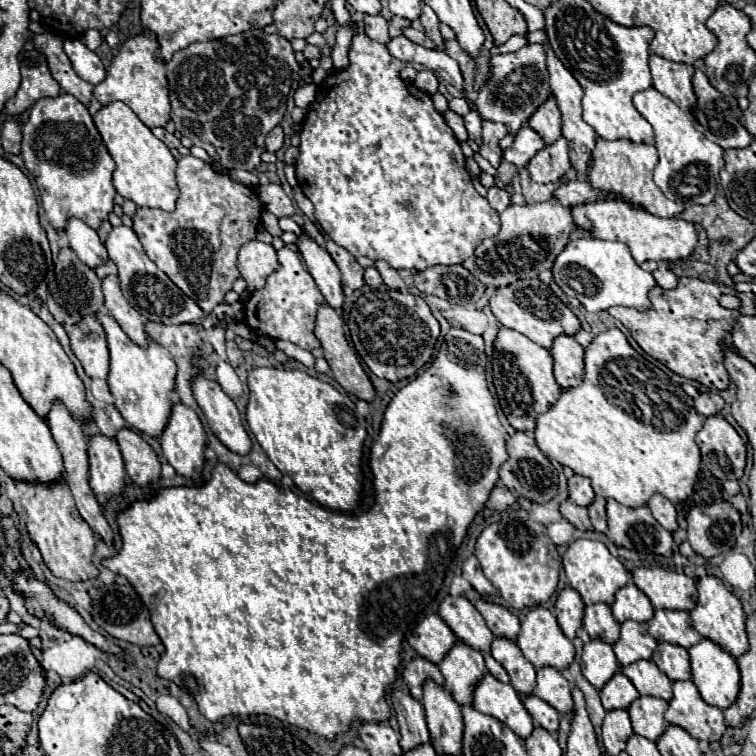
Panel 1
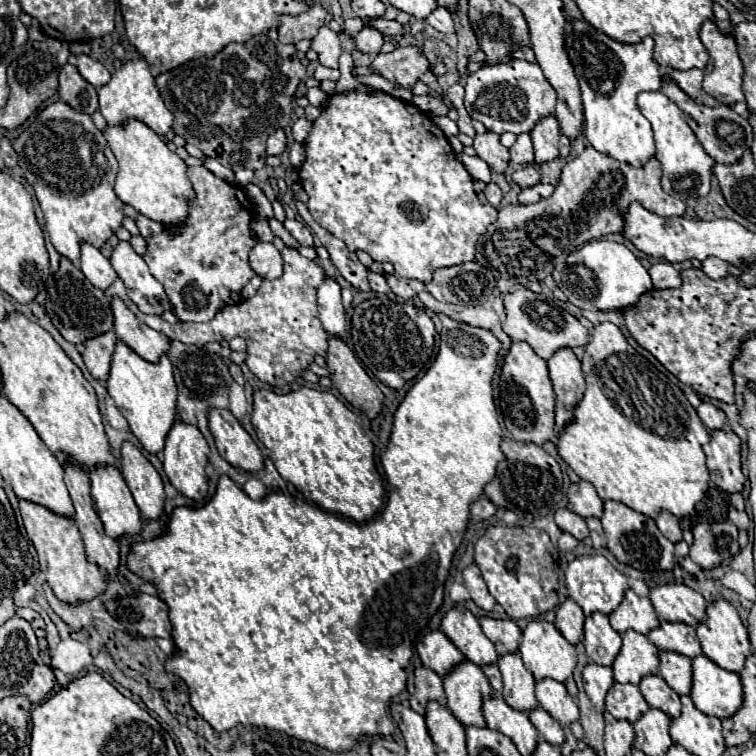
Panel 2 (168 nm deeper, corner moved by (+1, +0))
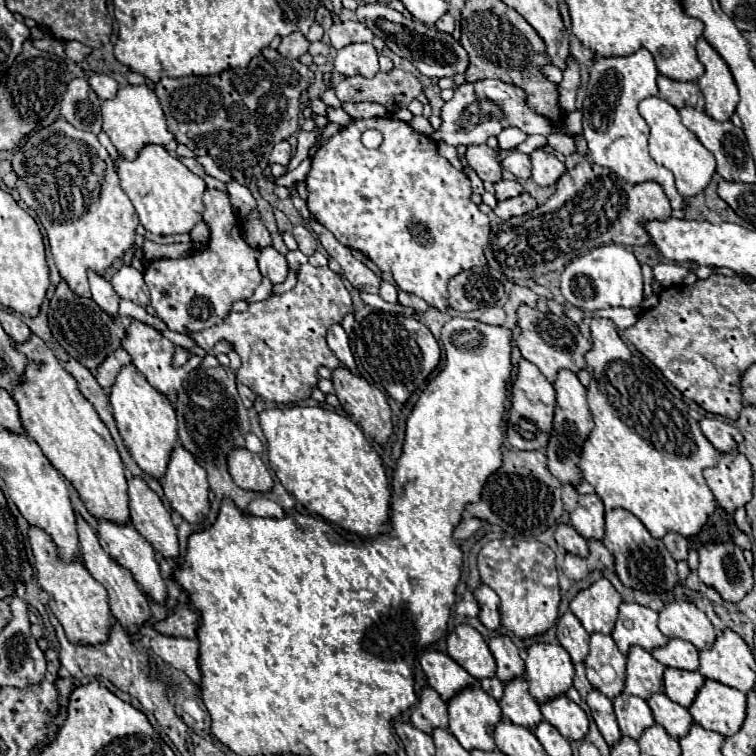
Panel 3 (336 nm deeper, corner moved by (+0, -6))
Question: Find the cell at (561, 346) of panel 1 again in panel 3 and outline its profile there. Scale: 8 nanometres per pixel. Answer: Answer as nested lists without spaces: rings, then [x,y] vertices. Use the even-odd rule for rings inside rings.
[[[569,369],[559,371],[553,387],[557,391],[557,409],[555,409],[553,431],[551,431],[549,445],[547,445],[549,469],[551,469],[551,473],[555,473],[555,477],[559,477],[559,481],[563,485],[569,483],[569,485],[575,487],[581,479],[581,473],[577,469],[579,449],[581,449],[583,441],[587,439],[587,433],[593,429],[593,419],[591,419],[591,413],[589,413],[589,407],[587,407],[587,389],[579,381],[579,377]]]

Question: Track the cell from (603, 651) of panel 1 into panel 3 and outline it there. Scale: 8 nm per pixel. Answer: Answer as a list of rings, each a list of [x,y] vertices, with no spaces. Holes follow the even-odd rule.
[[[591,689],[587,695],[587,705],[591,709],[591,715],[593,715],[601,735],[605,737],[607,745],[611,747],[621,737],[615,713],[613,713],[613,701],[607,695],[603,695],[599,689]]]

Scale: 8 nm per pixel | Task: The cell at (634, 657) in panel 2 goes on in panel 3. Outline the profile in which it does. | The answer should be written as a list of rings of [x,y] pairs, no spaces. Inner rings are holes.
[[[633,645],[627,653],[627,671],[625,671],[625,689],[623,693],[637,697],[651,697],[657,691],[663,691],[663,671],[665,667],[655,661],[655,657],[639,645]]]

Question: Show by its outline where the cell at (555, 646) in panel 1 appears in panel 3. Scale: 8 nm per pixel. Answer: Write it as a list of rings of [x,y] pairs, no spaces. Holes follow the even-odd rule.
[[[533,643],[527,649],[525,679],[529,683],[529,693],[539,703],[565,695],[573,685],[573,675],[573,661],[567,649],[563,649],[561,645]]]

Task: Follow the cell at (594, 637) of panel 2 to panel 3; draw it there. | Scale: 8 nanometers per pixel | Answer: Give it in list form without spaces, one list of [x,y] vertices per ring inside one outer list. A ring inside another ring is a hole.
[[[605,633],[591,635],[591,651],[585,659],[587,679],[595,689],[599,689],[611,699],[623,691],[625,661],[627,657],[617,649],[611,635]]]

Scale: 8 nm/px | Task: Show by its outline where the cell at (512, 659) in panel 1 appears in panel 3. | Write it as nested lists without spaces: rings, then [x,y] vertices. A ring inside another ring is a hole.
[[[515,677],[505,683],[505,693],[499,701],[499,707],[503,711],[503,717],[527,729],[533,729],[539,725],[539,721],[543,721],[539,703],[529,695],[529,683],[525,677]]]

